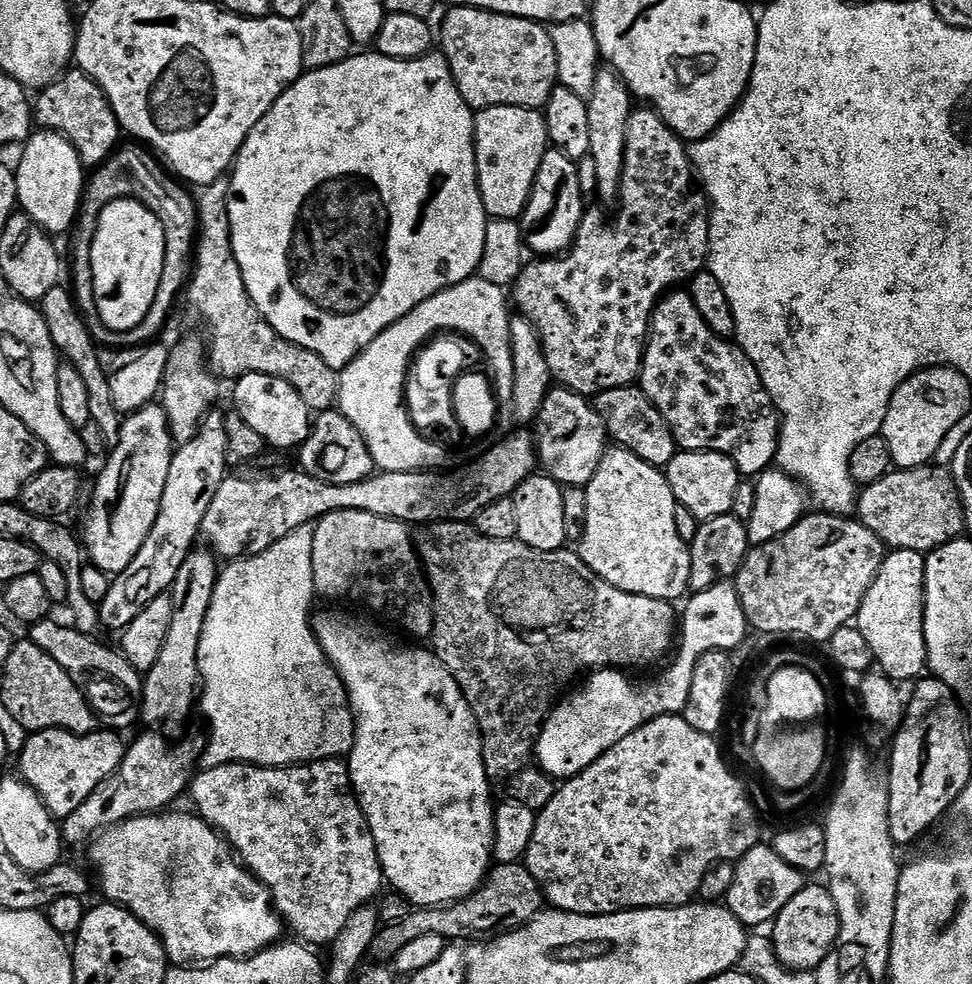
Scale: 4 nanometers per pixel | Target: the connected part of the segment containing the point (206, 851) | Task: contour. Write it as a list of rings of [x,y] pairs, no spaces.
[[[176,810],[123,820],[104,829],[91,841],[88,856],[100,875],[103,899],[133,912],[150,931],[155,932],[169,961],[176,966],[239,960],[273,947],[286,932],[286,925],[272,906],[268,887],[240,863],[232,845],[199,815],[187,816],[184,812],[172,811]]]

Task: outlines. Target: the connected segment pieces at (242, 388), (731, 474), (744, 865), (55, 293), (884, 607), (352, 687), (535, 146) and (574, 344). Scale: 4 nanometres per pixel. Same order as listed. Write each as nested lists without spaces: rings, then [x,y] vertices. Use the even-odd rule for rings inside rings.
[[[248,372],[245,376],[235,381],[236,404],[234,411],[242,418],[246,418],[247,424],[252,429],[262,434],[265,445],[276,448],[299,449],[306,442],[308,431],[312,429],[313,417],[310,415],[306,402],[282,378],[274,378],[270,374],[254,374]]]
[[[677,451],[676,457],[668,463],[666,475],[677,504],[686,506],[686,510],[701,522],[729,515],[733,511],[736,491],[742,483],[740,471],[736,469],[731,455],[722,452]]]
[[[768,842],[755,844],[741,860],[735,861],[735,865],[734,886],[730,886],[726,907],[749,930],[759,929],[756,928],[759,924],[771,925],[782,906],[786,906],[786,902],[790,902],[790,898],[794,898],[794,894],[798,894],[806,886],[805,873],[782,862],[782,858],[778,858],[778,854]]]
[[[57,286],[54,290],[50,290],[50,294],[46,294],[43,298],[42,311],[46,326],[50,326],[50,338],[54,342],[57,353],[67,363],[72,364],[74,370],[78,370],[78,374],[82,374],[82,379],[86,382],[86,390],[90,390],[92,423],[96,424],[102,432],[105,445],[115,446],[120,441],[122,418],[111,401],[110,382],[108,381],[110,372],[109,369],[104,369],[104,364],[100,361],[101,349],[88,333],[88,328],[84,325],[84,318],[76,306],[73,293],[64,286]]]
[[[901,548],[891,549],[885,555],[854,621],[855,628],[866,637],[870,650],[874,650],[875,667],[893,682],[915,682],[925,675],[928,668],[924,633],[925,582],[925,553]]]
[[[340,610],[344,612],[320,612],[317,611],[312,618],[312,629],[314,634],[318,638],[318,642],[322,646],[322,650],[326,654],[326,658],[336,668],[337,674],[342,678],[342,682],[346,686],[348,691],[348,701],[352,703],[352,716],[356,720],[356,737],[354,738],[354,746],[352,751],[348,753],[346,757],[346,763],[348,765],[348,775],[352,777],[352,790],[356,793],[357,800],[360,801],[360,809],[364,812],[366,822],[370,826],[372,831],[372,837],[376,843],[376,853],[380,859],[380,868],[384,872],[384,879],[387,881],[397,893],[400,893],[408,900],[408,903],[416,908],[443,908],[445,906],[455,906],[465,900],[468,897],[473,896],[476,889],[484,883],[485,876],[490,871],[490,865],[493,863],[492,858],[492,839],[494,838],[494,818],[496,817],[494,811],[494,793],[492,787],[488,785],[488,775],[486,774],[486,766],[484,765],[484,738],[480,735],[480,723],[476,721],[476,715],[472,713],[472,708],[466,702],[466,698],[462,694],[462,690],[458,686],[458,682],[454,682],[454,678],[450,674],[450,670],[446,670],[446,666],[440,661],[435,651],[429,650],[427,647],[424,648],[407,648],[404,644],[399,644],[396,640],[391,640],[382,629],[379,628],[379,623],[373,622],[371,619],[363,620],[360,616],[351,616],[351,611]]]
[[[494,104],[475,113],[476,173],[480,197],[492,220],[516,220],[524,212],[538,174],[542,158],[548,151],[548,131],[543,115],[535,108]]]
[[[648,106],[637,107],[633,111],[632,117],[628,120],[624,173],[622,174],[618,197],[619,204],[620,209],[617,210],[612,224],[607,224],[604,221],[604,216],[598,209],[589,207],[578,226],[576,236],[572,239],[572,247],[559,256],[529,259],[524,267],[517,272],[516,283],[510,292],[511,299],[514,301],[515,311],[527,318],[536,327],[536,333],[540,339],[542,350],[546,354],[546,362],[550,366],[550,374],[553,381],[561,388],[568,388],[571,392],[577,392],[579,396],[589,398],[595,398],[598,393],[606,390],[627,388],[637,383],[640,367],[644,361],[644,348],[648,344],[648,329],[652,326],[652,311],[660,303],[661,296],[691,280],[694,274],[705,271],[708,263],[710,205],[707,195],[694,175],[692,157],[685,141],[681,140],[674,130],[670,130],[670,126],[666,126],[663,118]]]

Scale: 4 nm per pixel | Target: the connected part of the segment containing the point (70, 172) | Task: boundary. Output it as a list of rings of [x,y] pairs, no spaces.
[[[33,131],[23,145],[20,165],[15,165],[16,199],[23,215],[49,234],[67,233],[76,223],[76,213],[86,187],[86,165],[62,134]]]

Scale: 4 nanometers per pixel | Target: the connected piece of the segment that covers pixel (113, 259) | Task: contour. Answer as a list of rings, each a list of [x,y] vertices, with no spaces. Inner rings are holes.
[[[136,200],[110,202],[92,237],[92,289],[101,322],[111,332],[134,332],[150,314],[162,278],[166,238],[162,222]]]

